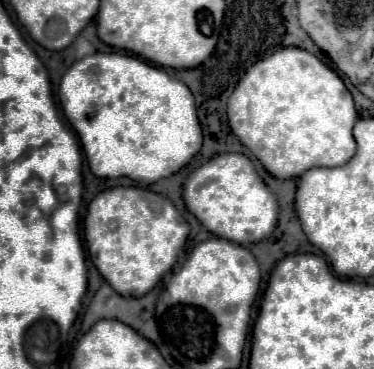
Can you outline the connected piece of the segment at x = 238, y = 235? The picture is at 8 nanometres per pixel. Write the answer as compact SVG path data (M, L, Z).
M241 153L217 155L197 167L183 185L187 209L217 237L251 245L269 237L277 225L277 199L257 175L253 163Z

